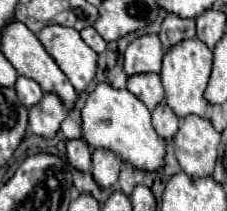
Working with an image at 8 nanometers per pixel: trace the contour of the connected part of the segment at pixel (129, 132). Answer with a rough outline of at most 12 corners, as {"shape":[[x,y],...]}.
{"shape":[[98,83],[82,109],[90,147],[156,173],[166,149],[148,107]]}

